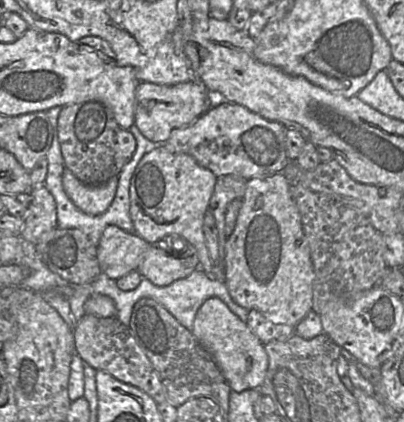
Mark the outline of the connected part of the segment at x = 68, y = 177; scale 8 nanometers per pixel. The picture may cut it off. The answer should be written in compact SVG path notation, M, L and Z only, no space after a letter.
M66 167L62 176L67 196L76 207L89 215L100 215L109 208L115 197L118 181L118 176L114 176L100 185L87 185Z

